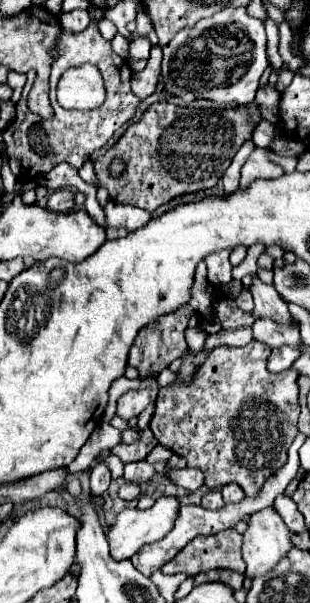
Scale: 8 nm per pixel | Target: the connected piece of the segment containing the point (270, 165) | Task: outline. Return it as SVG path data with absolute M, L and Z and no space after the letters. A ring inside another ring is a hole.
M258 147L254 153L248 157L248 161L242 167L242 177L240 177L240 187L250 185L254 179L274 179L284 173L284 169L272 161L272 155L276 155L270 147Z

